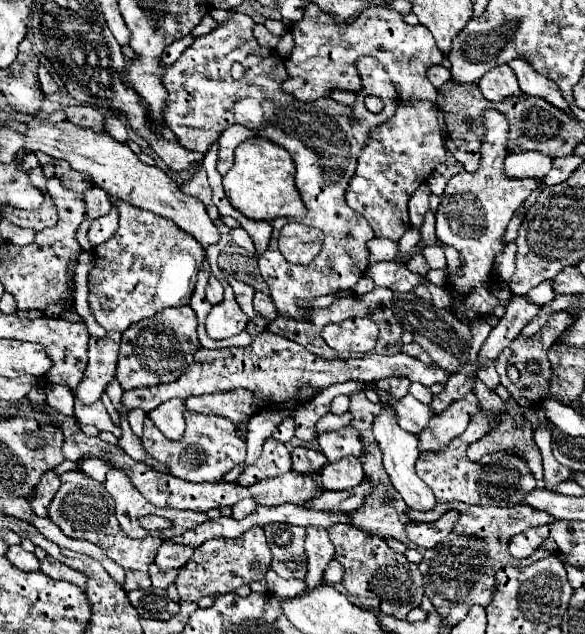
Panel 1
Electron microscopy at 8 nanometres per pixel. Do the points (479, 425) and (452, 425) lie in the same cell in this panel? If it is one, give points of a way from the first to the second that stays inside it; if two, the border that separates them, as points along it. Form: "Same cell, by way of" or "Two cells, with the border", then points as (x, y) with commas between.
Two cells, with the border (420, 451), (444, 450), (452, 439), (466, 432), (472, 417), (476, 416), (480, 411)

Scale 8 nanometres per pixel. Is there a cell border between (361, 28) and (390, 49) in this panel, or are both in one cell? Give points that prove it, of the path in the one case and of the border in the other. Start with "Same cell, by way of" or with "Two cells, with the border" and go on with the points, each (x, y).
Same cell, by way of (379, 29)

